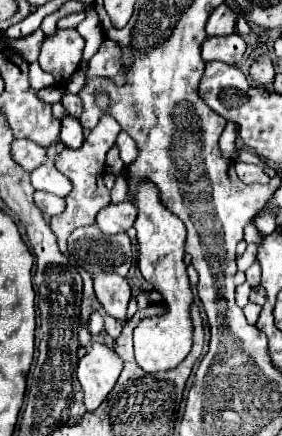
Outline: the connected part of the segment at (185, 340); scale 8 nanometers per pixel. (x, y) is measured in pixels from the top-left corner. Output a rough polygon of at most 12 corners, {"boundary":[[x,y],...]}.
{"boundary":[[154,184],[134,198],[140,272],[166,314],[134,330],[146,372],[176,368],[192,348],[186,230]]}

